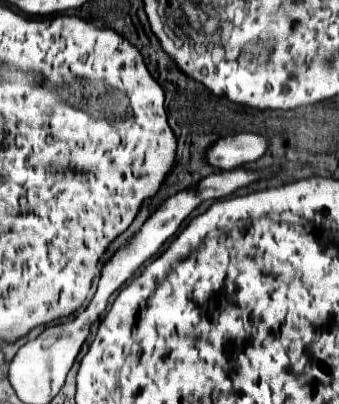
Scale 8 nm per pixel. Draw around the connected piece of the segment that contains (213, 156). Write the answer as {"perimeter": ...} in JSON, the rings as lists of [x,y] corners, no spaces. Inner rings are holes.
{"perimeter":[[[262,134],[224,136],[208,148],[206,160],[220,170],[232,170],[256,162],[270,148],[270,140]]]}

